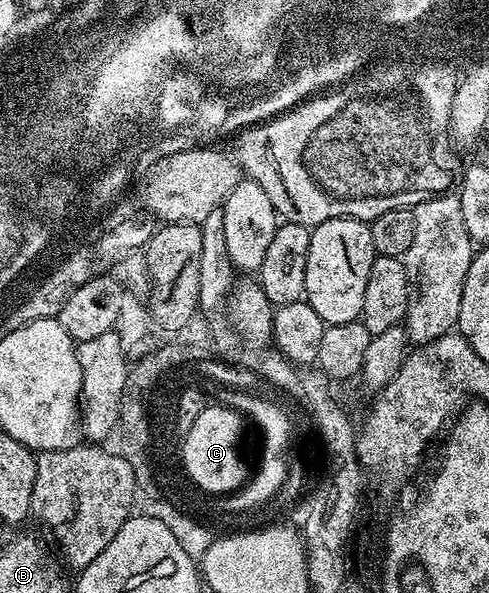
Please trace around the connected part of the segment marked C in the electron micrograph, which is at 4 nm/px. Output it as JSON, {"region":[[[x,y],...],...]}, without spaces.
{"region":[[[211,403],[188,430],[186,440],[186,464],[196,482],[207,487],[232,486],[236,478],[247,478],[248,469],[242,461],[242,422],[244,416],[235,409]]]}

